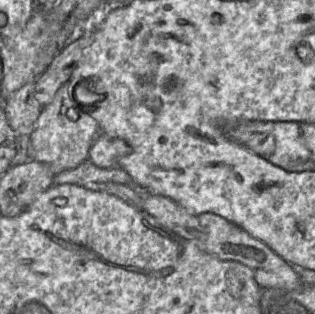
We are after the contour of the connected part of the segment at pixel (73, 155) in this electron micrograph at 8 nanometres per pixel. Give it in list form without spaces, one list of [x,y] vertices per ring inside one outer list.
[[[68,80],[59,87],[52,102],[42,109],[35,127],[30,134],[30,158],[46,164],[55,175],[73,169],[88,159],[89,150],[93,142],[101,134],[97,121],[87,112],[88,107],[92,105],[89,102],[96,102],[96,96],[88,97],[88,102],[79,109],[74,102],[74,98],[78,96],[76,94],[77,85],[72,86]]]

